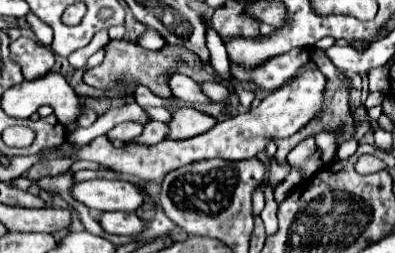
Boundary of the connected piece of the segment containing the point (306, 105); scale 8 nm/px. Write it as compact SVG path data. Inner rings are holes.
M318 69L298 73L292 81L288 81L280 89L266 95L258 109L252 109L244 115L228 117L226 121L216 123L210 131L196 135L196 137L190 137L190 139L182 139L182 141L166 139L166 141L160 141L160 143L150 145L150 147L130 143L130 145L124 145L122 149L116 149L106 137L96 137L94 141L90 141L88 145L84 145L80 149L72 149L68 143L64 143L64 147L60 147L58 151L62 155L74 155L76 159L96 161L100 167L108 167L108 169L116 171L120 175L120 179L128 179L130 175L134 175L140 179L162 181L166 177L166 173L176 171L176 169L190 165L194 161L212 159L212 157L226 159L226 161L248 159L248 157L256 155L258 151L266 149L266 145L272 139L294 135L300 127L304 127L310 119L314 119L322 111L326 83L328 83L328 79Z

